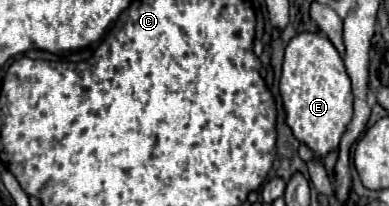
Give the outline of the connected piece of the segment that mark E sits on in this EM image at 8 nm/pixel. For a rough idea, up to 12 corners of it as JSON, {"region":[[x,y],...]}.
{"region":[[325,34],[287,44],[285,122],[317,158],[337,150],[353,94]]}

